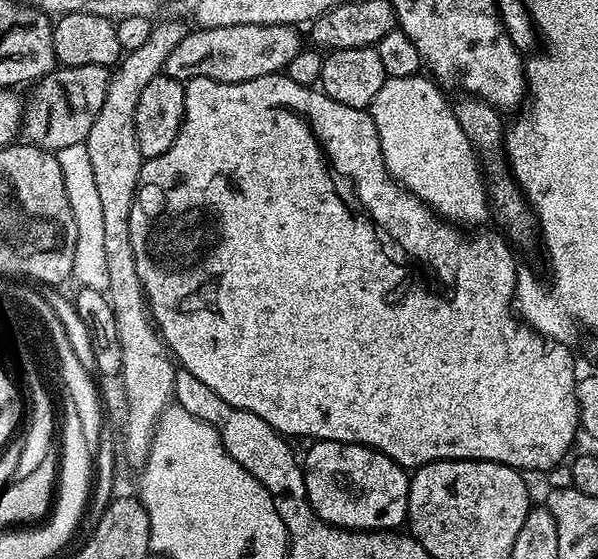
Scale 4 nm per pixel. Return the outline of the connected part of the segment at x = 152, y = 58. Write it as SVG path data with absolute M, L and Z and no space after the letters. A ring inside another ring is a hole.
M172 21L169 25L157 24L150 40L143 47L138 47L138 51L127 54L115 66L108 80L102 111L98 111L98 119L94 119L94 127L90 127L86 142L105 222L106 265L110 275L106 296L112 304L116 320L115 340L120 342L118 377L124 380L124 397L128 400L122 449L128 452L129 459L136 467L143 466L148 458L148 448L158 419L173 400L178 372L174 358L150 316L150 305L144 296L144 284L138 279L134 247L130 241L130 207L136 198L136 184L146 160L140 153L136 138L136 112L138 99L142 99L142 91L146 91L146 83L161 76L166 55L170 55L170 51L174 51L174 47L178 47L178 43L182 43L182 39L190 32L189 26L185 25L180 21Z

